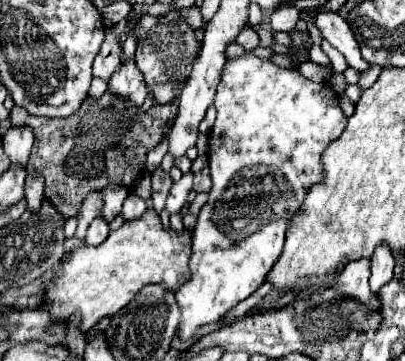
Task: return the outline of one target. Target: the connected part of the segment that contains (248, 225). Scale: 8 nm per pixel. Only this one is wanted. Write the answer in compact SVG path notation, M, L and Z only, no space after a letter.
M251 53L225 63L213 107L217 109L217 119L209 135L207 151L213 187L193 229L193 253L189 259L191 277L173 291L181 311L177 327L181 341L191 341L203 325L219 321L229 309L261 287L283 251L291 215L299 211L299 203L303 203L307 187L321 179L321 153L347 125L339 99L329 85L309 81L295 69L281 69Z

